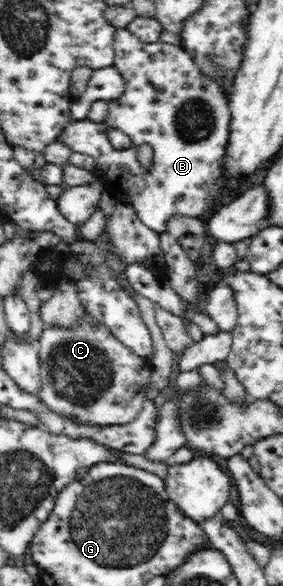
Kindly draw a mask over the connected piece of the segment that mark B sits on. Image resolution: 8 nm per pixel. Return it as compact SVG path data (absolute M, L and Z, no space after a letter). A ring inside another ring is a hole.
M126 28L117 29L113 47L113 65L120 71L125 83L122 96L108 101L108 118L103 123L87 118L73 120L64 127L56 141L62 141L72 152L88 155L96 161L95 172L102 176L108 190L124 204L132 204L138 219L152 231L167 232L167 225L176 215L205 217L214 204L223 199L230 183L230 167L226 164L227 146L231 138L227 95L202 74L200 67L182 46L162 41L145 43ZM141 144L153 148L149 170L143 168L136 157L136 149Z

